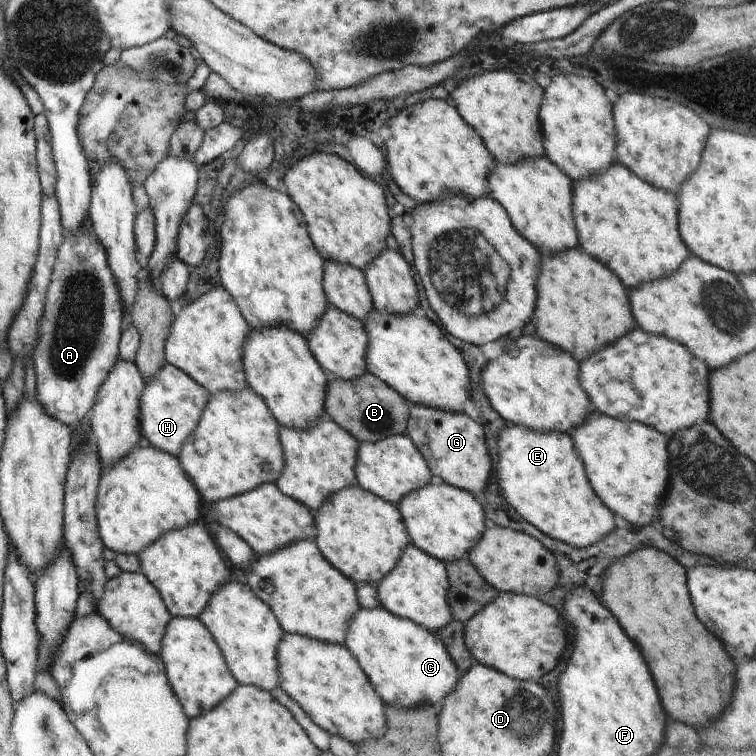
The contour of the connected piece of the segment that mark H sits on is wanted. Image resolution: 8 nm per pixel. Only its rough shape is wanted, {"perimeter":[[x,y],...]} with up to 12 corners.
{"perimeter":[[170,363],[144,382],[141,434],[178,457],[210,394]]}

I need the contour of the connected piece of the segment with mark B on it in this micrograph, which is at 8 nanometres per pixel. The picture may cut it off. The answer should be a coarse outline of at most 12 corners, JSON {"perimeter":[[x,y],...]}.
{"perimeter":[[330,376],[325,413],[360,443],[405,435],[407,401]]}

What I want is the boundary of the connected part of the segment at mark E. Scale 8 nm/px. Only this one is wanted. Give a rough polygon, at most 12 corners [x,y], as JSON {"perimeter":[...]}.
{"perimeter":[[504,427],[501,496],[578,549],[615,531],[569,433]]}

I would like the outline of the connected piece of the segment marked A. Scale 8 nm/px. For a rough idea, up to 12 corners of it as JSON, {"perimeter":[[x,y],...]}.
{"perimeter":[[101,242],[57,250],[31,356],[74,428],[120,360],[126,312]]}

